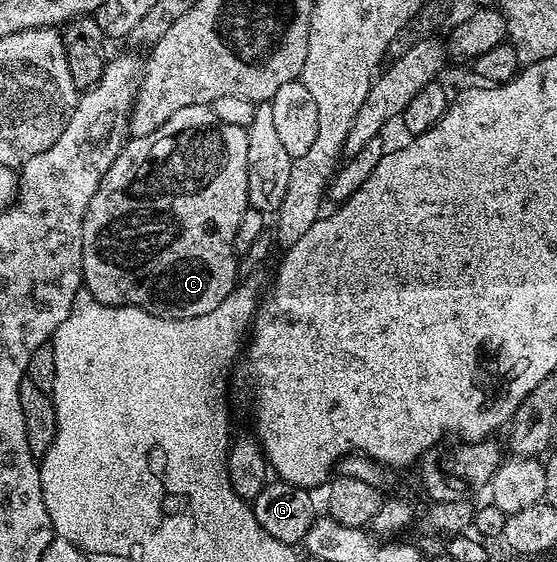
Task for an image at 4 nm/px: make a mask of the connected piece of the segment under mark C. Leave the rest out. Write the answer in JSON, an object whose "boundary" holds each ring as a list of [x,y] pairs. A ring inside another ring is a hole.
{"boundary":[[[189,106],[180,108],[156,132],[148,132],[148,136],[131,137],[122,151],[112,160],[112,168],[104,172],[104,180],[100,180],[100,188],[96,188],[96,196],[86,209],[86,219],[82,229],[82,281],[85,293],[109,306],[135,306],[144,312],[152,312],[161,318],[191,318],[204,316],[204,312],[212,312],[228,292],[232,292],[239,281],[239,255],[234,248],[234,241],[242,223],[244,212],[248,208],[248,136],[245,126],[224,124],[220,116],[210,106]],[[166,174],[174,174],[170,182],[166,182]],[[138,178],[146,178],[146,186],[138,186]],[[140,206],[160,206],[177,211],[178,224],[182,238],[178,244],[160,244],[162,250],[154,250],[158,256],[152,260],[144,272],[144,280],[140,276],[126,276],[122,270],[114,270],[114,266],[106,264],[98,254],[94,254],[92,244],[98,234],[98,228],[108,222],[116,214],[124,214],[132,208]]]}

